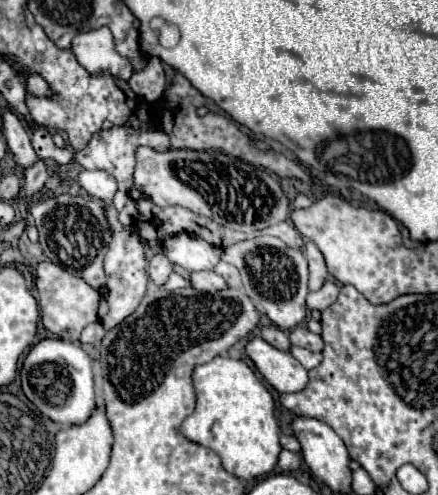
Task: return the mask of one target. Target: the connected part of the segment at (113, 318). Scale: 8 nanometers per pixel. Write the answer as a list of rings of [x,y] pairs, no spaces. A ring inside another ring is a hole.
[[[110,206],[110,226],[114,228],[114,240],[108,248],[108,254],[106,254],[106,276],[108,276],[108,284],[106,284],[106,300],[110,304],[110,312],[104,316],[102,320],[102,326],[106,330],[112,330],[114,326],[118,326],[126,316],[130,316],[142,296],[146,294],[146,286],[148,286],[148,274],[146,274],[146,258],[144,258],[144,248],[138,240],[138,234],[134,232],[134,228],[124,228],[122,224],[118,224],[118,218],[116,218],[116,208]]]

